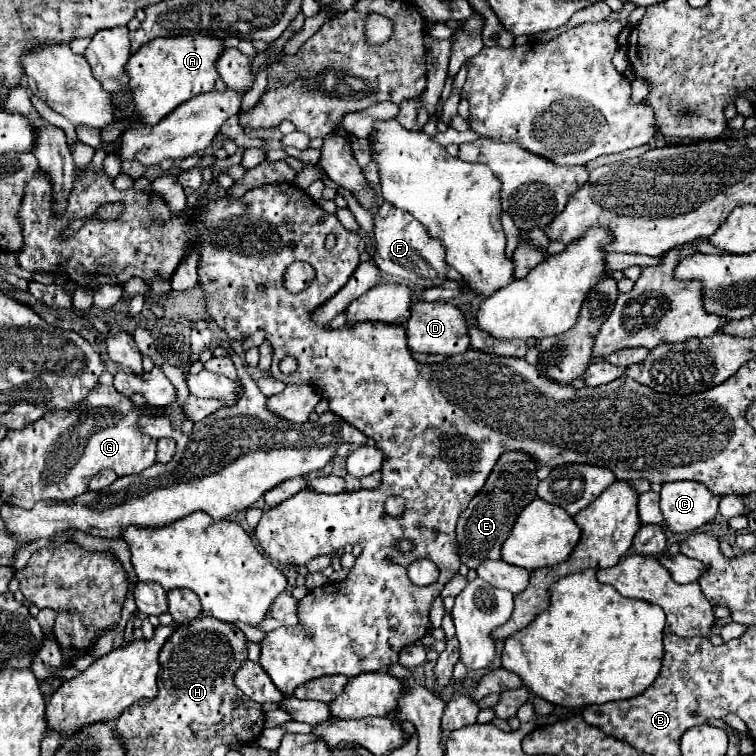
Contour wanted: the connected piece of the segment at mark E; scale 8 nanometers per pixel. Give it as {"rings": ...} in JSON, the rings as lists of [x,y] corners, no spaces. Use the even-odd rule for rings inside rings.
{"rings":[[[507,450],[497,460],[493,472],[489,474],[481,492],[469,502],[457,520],[457,550],[461,562],[475,570],[485,560],[501,560],[501,546],[513,530],[513,524],[521,510],[537,498],[537,468],[539,462],[527,452]]]}

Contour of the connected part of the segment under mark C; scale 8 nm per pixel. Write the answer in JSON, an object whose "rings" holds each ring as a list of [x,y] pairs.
{"rings":[[[665,482],[661,488],[661,512],[669,530],[691,532],[717,516],[719,496],[701,482]]]}

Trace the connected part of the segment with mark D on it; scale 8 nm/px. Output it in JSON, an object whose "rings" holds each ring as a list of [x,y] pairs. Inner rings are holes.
{"rings":[[[417,302],[411,306],[411,318],[407,322],[407,342],[415,352],[425,354],[461,354],[469,348],[469,334],[463,312],[449,302]]]}

